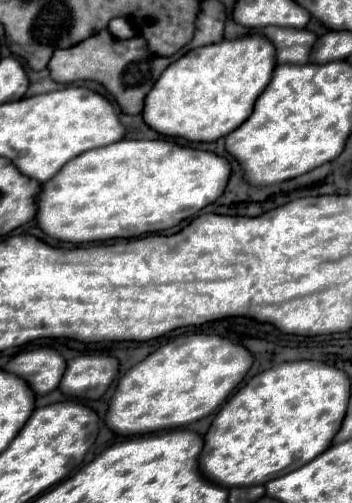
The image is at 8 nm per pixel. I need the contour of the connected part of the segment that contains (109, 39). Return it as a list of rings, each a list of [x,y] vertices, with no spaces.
[[[107,28],[97,32],[95,36],[65,48],[57,50],[49,62],[49,70],[55,82],[77,82],[77,80],[97,80],[101,82],[117,100],[125,114],[143,112],[143,102],[155,80],[161,72],[175,60],[179,60],[179,52],[173,56],[157,56],[149,52],[147,42],[141,36],[133,36],[129,40],[117,40]]]

